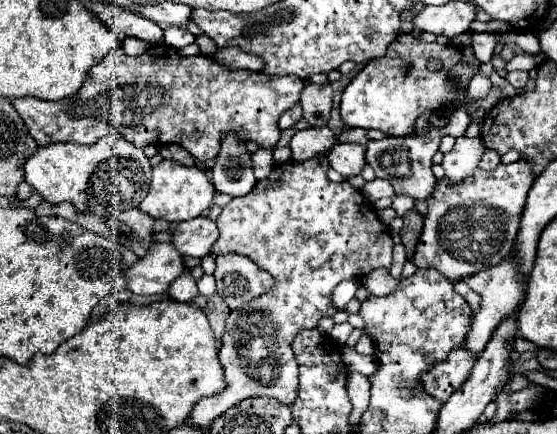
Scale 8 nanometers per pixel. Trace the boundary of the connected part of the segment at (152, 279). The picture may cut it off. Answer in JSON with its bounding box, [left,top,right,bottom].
[128,242,184,294]

